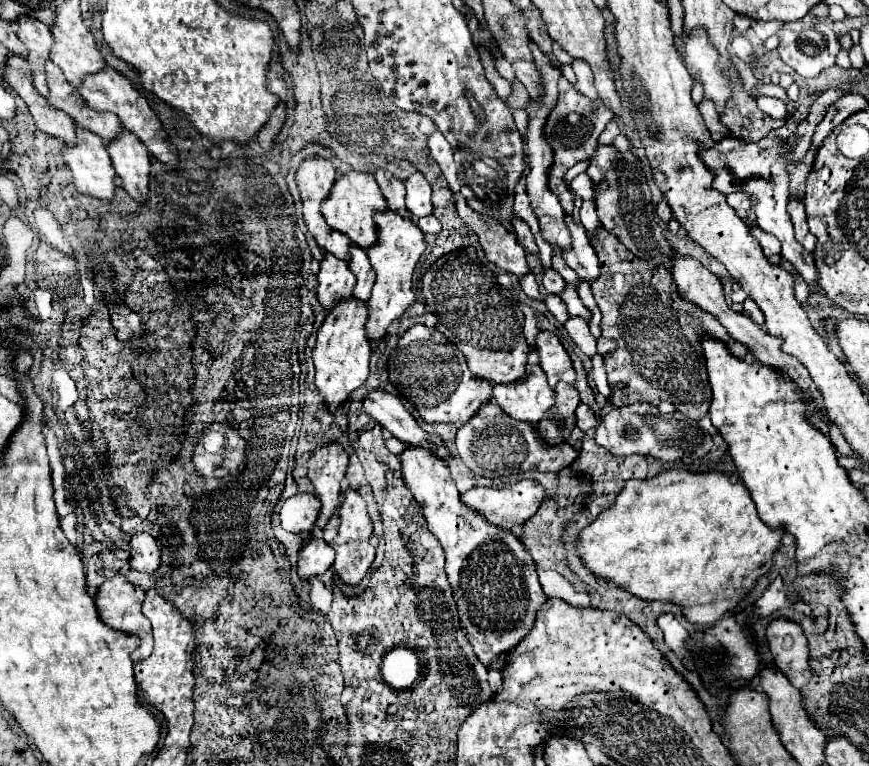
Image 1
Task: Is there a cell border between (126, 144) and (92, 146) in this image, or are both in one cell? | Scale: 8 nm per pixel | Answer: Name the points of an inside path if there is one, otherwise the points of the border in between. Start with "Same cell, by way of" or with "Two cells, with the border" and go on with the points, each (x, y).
Two cells, with the border (106, 144), (106, 148), (108, 149), (109, 155), (111, 156), (113, 167), (117, 172), (120, 186)

